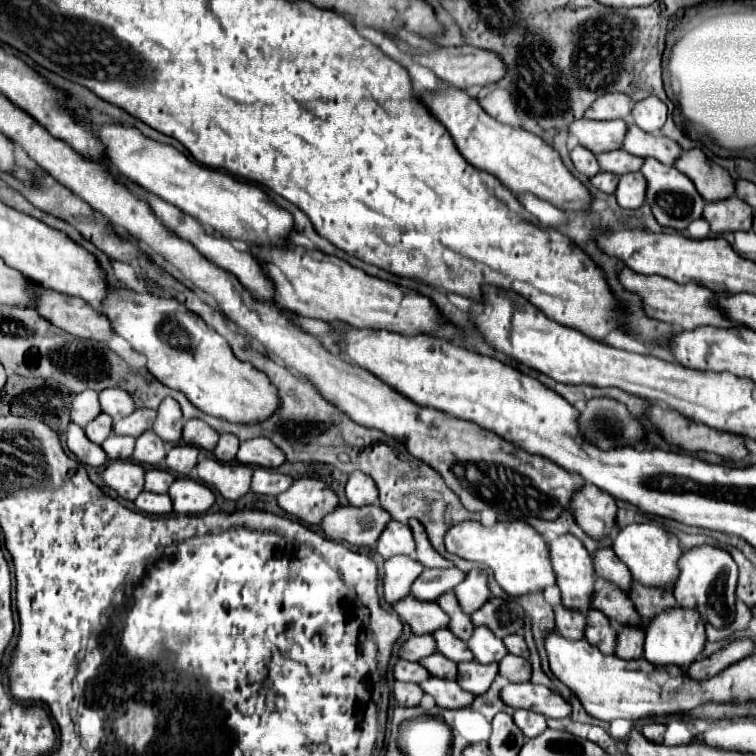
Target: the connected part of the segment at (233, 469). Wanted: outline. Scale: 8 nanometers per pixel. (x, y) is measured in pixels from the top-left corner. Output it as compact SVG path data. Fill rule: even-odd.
M202 458L196 464L196 476L214 486L226 500L238 500L250 490L252 466L240 462L220 462L216 458Z

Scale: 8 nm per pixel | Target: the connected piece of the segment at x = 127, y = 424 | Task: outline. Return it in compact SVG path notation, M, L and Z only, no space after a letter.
M136 408L130 416L114 420L114 432L116 434L128 434L128 436L140 436L142 432L150 430L152 420L156 418L156 410L150 408Z

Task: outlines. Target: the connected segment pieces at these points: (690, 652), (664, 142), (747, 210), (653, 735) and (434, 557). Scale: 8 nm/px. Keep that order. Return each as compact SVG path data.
M666 608L652 616L646 626L646 642L644 642L644 658L652 660L652 664L692 664L700 658L700 652L706 642L704 620L698 616L694 608Z
M628 124L628 132L624 136L624 144L622 148L634 156L640 158L656 158L662 164L674 164L676 156L680 156L682 148L666 138L666 136L656 136L656 134L648 134L640 128L636 128L636 124Z
M730 196L726 200L706 202L702 216L710 222L710 230L714 234L724 234L736 230L750 230L752 214L754 210L748 204L744 204L744 200Z
M644 724L640 728L640 732L652 742L662 742L664 740L664 732L666 732L666 724Z
M408 520L408 526L414 534L414 540L416 540L416 560L424 566L424 568L450 568L450 560L442 558L434 548L432 544L428 542L428 536L422 528L422 524L418 520Z

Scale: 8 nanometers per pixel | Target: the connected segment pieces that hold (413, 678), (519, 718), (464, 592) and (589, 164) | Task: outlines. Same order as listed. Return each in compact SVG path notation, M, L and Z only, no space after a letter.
M398 660L394 666L392 666L392 674L396 680L400 682L420 682L424 678L428 678L428 670L422 668L420 664L416 662L404 662L404 660Z
M516 710L512 718L518 724L518 728L524 732L526 738L534 738L546 728L546 718L532 710Z
M474 568L466 574L466 578L454 588L456 600L462 608L464 614L472 614L472 610L480 608L480 604L484 604L484 600L488 598L488 586L486 586L486 578L488 572Z
M576 146L576 148L570 152L570 158L572 158L572 162L574 162L576 170L578 170L580 174L588 176L588 178L592 178L594 174L598 174L598 172L600 172L600 166L596 164L594 154L592 154L592 152L588 152L588 150L586 150L586 148L582 148L582 146Z

